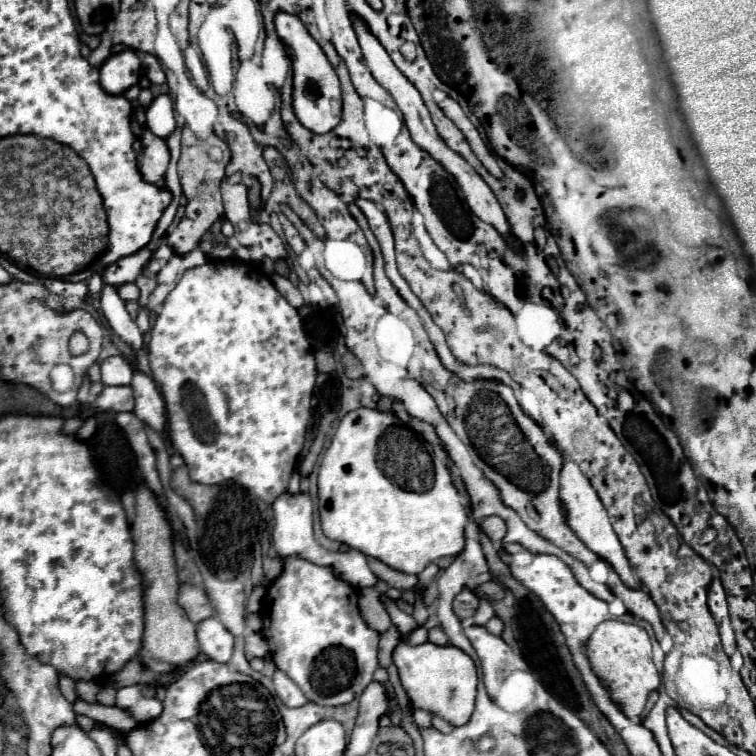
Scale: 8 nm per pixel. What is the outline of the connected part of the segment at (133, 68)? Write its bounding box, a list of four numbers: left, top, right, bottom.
[101,49,141,95]

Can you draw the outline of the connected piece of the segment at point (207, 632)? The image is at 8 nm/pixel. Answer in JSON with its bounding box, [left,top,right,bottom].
[197,617,233,663]

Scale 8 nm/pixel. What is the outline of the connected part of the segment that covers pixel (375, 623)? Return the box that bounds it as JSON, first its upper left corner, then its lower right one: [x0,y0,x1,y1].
[359,581,391,633]

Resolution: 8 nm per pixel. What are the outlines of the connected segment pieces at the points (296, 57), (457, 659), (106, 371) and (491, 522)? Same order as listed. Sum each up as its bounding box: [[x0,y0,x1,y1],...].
[[275,13,341,133],[393,641,479,727],[101,355,133,385],[479,515,507,541]]

